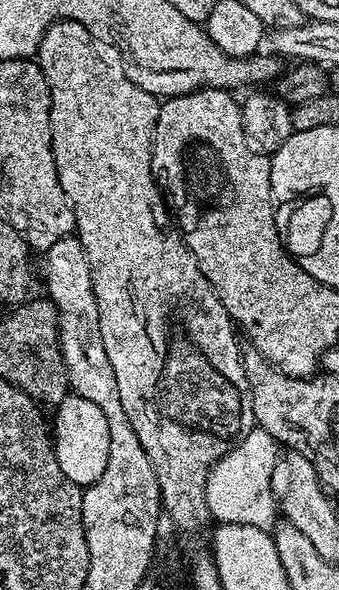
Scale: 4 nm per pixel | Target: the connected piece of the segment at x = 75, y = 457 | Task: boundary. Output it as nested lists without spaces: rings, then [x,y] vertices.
[[[72,392],[69,398],[60,402],[56,410],[56,426],[54,422],[54,445],[58,468],[66,472],[66,476],[75,486],[87,488],[106,472],[106,460],[110,456],[110,428],[106,424],[106,416],[102,416],[102,408],[94,404],[94,400],[86,400],[82,395]]]

